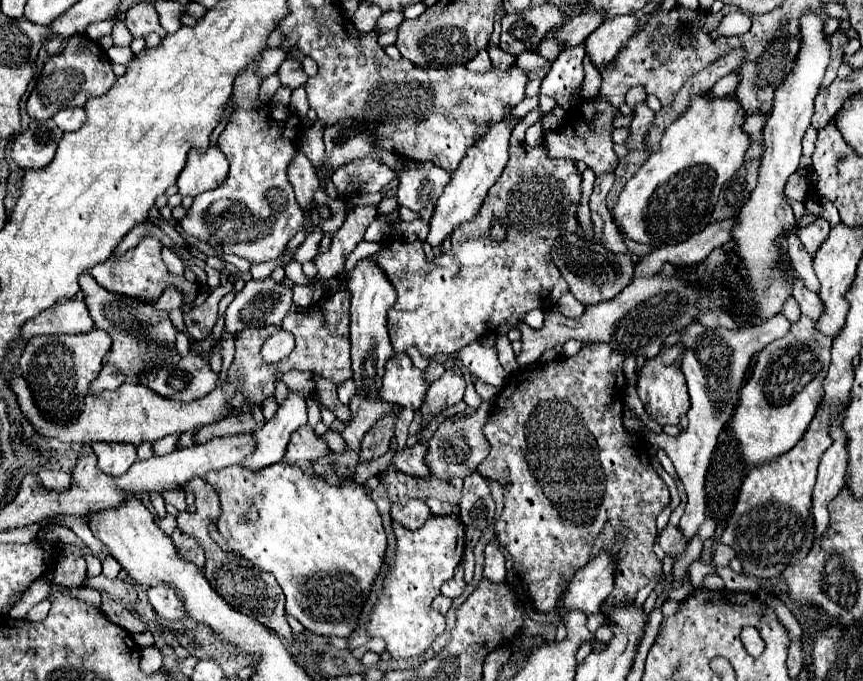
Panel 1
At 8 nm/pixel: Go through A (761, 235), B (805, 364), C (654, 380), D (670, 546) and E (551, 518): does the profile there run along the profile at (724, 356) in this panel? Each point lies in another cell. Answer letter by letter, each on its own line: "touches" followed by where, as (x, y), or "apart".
A: touches (767, 319)
B: touches (751, 367)
C: touches (685, 378)
D: touches (682, 535)
E: touches (645, 441)

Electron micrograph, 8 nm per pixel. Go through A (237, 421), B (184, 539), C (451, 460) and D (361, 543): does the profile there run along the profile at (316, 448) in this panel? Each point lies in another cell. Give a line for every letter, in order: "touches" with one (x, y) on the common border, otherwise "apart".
A: apart
B: apart
C: apart
D: touches (291, 464)

